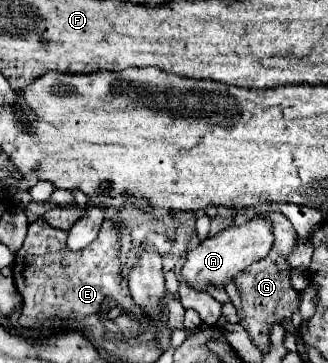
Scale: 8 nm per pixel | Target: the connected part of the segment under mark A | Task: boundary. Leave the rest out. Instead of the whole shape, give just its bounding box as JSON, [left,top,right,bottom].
[181,219,273,291]

